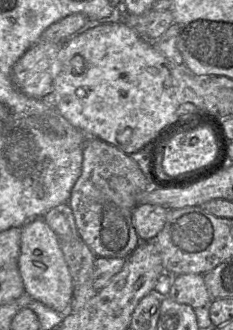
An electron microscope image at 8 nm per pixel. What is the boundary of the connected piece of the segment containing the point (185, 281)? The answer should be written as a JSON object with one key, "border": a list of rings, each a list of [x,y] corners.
{"border":[[[202,274],[174,276],[168,297],[194,309],[208,306],[212,301]]]}

